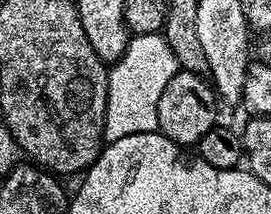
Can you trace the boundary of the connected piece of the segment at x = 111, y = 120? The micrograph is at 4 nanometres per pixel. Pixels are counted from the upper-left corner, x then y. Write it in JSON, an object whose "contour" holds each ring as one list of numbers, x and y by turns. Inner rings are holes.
{"contour":[[161,33,133,35,126,52,109,69,105,139,114,144,125,136,155,133,159,129,158,101,178,70,177,58]]}

